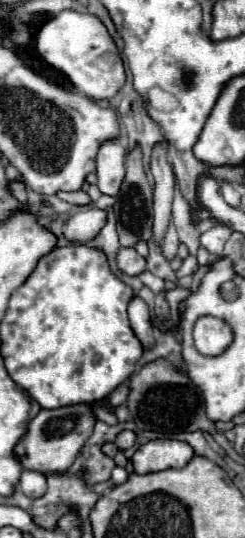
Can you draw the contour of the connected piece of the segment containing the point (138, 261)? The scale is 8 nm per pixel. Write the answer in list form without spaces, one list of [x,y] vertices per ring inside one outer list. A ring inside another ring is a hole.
[[[121,247],[117,253],[117,269],[127,275],[139,275],[145,271],[145,259],[133,247]]]

